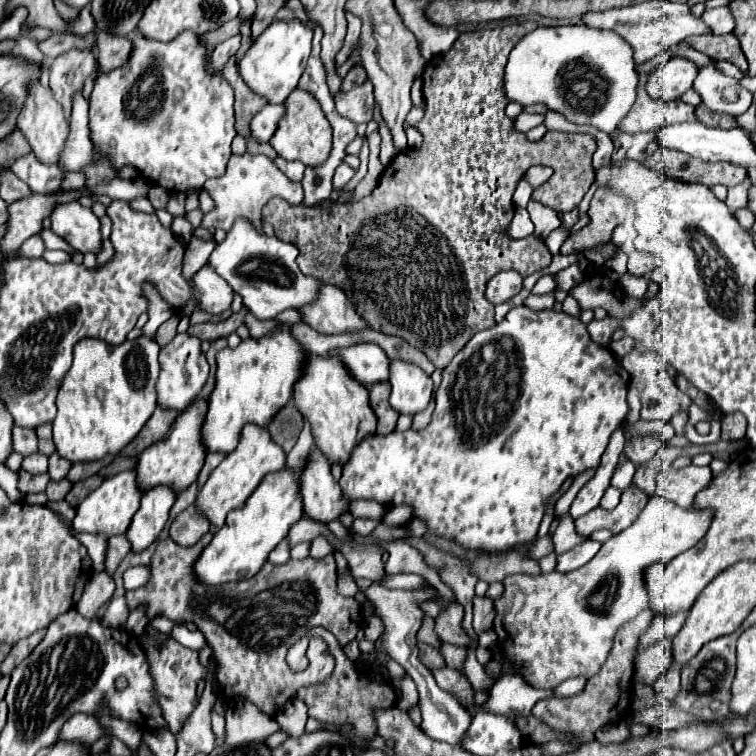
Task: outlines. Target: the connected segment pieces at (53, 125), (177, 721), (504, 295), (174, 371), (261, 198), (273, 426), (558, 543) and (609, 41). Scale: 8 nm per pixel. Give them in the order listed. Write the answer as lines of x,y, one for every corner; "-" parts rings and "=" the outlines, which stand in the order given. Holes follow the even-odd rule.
31,80
27,86
27,98
25,98
21,114
17,118
17,128
25,134
31,150
43,164
57,164
57,158
61,156
61,148
65,146
69,124
63,116
61,104
53,98
53,92
45,86
41,86
39,80
=
169,638
163,646
153,646
153,644
147,646
145,654
149,658
149,666
151,666
151,674
153,674
155,690
157,690
157,700
161,702
163,716
169,724
169,730
173,734
179,734
185,720
191,716
191,712
197,706
197,684
201,678
207,676
207,668
199,664
195,650
181,646
173,638
=
501,272
487,282
487,300
491,304
503,304
523,288
523,278
517,272
=
177,334
167,346
161,348
159,364
161,364
161,374
155,384
157,406
163,410
183,412
191,404
191,400
197,398
197,394
201,392
201,388
209,376
209,364
205,360
205,354
201,352
199,338
189,336
189,334
=
247,152
243,156
231,156
225,176
205,182
203,188
209,192
209,196
215,202
215,208
207,212
201,220
199,228
205,228
205,230
211,230
211,226
229,230
229,226
233,224
233,218
239,218
239,216
249,218
257,228
261,228
261,210
271,198
275,196
283,198
291,206
297,206
303,202
303,188
299,182
291,182
267,156
253,156
=
285,406
285,410
281,410
281,414
277,414
277,418
273,418
267,426
273,442
277,442
285,452
289,452
297,442
301,428
303,420
295,406
=
563,514
563,516
559,518
559,526
557,526
557,530
553,532
555,552
561,554
561,550
567,550
569,546
573,546
573,542
579,542
579,540
583,540
583,538
577,536
575,526
573,526
573,520
569,518
569,514
=
539,26
515,44
505,66
505,92
511,100
523,106
541,102
549,110
561,112
575,124
591,124
607,134
611,134
621,118
631,110
637,94
637,82
639,78
635,72
633,50
627,46
627,42
621,42
617,34
589,26
-
571,62
593,66
593,72
603,80
599,82
599,88
575,92
573,86
563,86
561,70

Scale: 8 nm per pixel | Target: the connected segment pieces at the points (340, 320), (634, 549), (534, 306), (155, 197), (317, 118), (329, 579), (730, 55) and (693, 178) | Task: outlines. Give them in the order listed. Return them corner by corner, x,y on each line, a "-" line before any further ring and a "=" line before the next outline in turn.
319,286
317,298
297,310
301,314
301,322
321,334
341,334
367,328
361,318
357,318
353,304
345,298
345,292
337,286
=
651,496
647,506
641,510
637,520
623,532
611,536
601,550
597,552
597,558
589,562
589,566
583,566
581,570
575,570
573,574
539,574
539,576
527,576
527,574
513,574
503,580
503,594
495,600
495,632
501,638
503,654
517,664
519,672
529,680
531,686
537,688
557,688
561,682
585,676
591,678
597,674
597,670
607,660
607,654
613,646
615,632
619,626
635,618
639,612
649,608
649,596
645,588
645,570
653,564
663,560
663,564
669,564
677,554
693,548
709,530
713,520
713,510
681,510
679,506
673,506
673,502
665,502
663,498
=
553,290
551,294
547,294
547,296
527,296
527,300
523,302
523,306
525,308
529,308
529,310
535,310
535,312
539,312
539,310
549,310
549,308
553,308
553,304
555,304
555,292
557,290
=
151,186
148,192
148,199
153,207
158,209
164,209
170,198
170,192
161,188
160,186
=
295,88
289,98
285,100
285,114
277,124
275,134
271,136
269,144
275,152
285,160
299,160
305,166
319,166
329,158
331,150
331,126
319,106
319,102
305,90
=
207,532
191,548
181,548
171,538
159,542
149,564
149,582
127,592
127,604
131,610
139,604
149,604
149,618
167,616
181,624
193,622
197,630
203,632
215,660
221,664
217,680
223,694
227,698
247,698
265,714
275,714
297,692
293,670
285,666
287,648
313,626
323,626
335,634
341,646
347,646
359,630
361,606
355,598
337,592
333,554
327,554
321,560
289,560
283,566
267,566
265,562
257,572
257,578
249,578
247,584
241,580
231,582
231,586
209,586
193,574
193,564
211,538
213,534
=
729,34
707,38
707,42
705,42
705,36
691,36
691,38
685,38
685,42
693,40
693,38
697,38
701,42
699,52
709,56
711,60
727,60
727,62
737,64
743,74
747,72
747,60
745,60
745,54
741,52
741,46
739,46
739,40
735,38
735,34
731,34
733,42
729,42
=
681,154
681,168
679,168
681,182
689,184
703,184
707,188
713,188
715,184
735,186
741,184
747,178
747,170
729,164
729,162
703,162
699,158
689,158
687,154

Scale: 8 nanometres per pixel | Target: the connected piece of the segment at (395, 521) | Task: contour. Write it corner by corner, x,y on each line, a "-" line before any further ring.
391,506
389,512
385,514
383,522
387,526
403,526
403,524
409,524
411,518
413,518
413,508
411,506
407,506
407,508
403,508
403,506

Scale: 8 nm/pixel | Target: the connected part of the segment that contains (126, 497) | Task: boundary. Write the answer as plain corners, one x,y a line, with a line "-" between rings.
125,470
119,472
111,478
107,478
81,506
77,506
77,516
73,520
73,528
77,532
91,532
91,534
105,534
105,536
115,536
115,534
125,534
135,512
139,510
139,500
143,496
143,490
137,486
137,474
135,470

